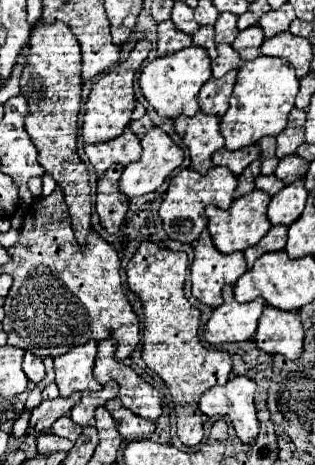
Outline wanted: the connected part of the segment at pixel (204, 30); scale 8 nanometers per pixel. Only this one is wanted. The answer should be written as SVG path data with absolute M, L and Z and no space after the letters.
M200 27L196 31L196 35L192 37L194 45L204 47L208 51L208 55L214 59L216 57L216 41L214 41L214 27Z

